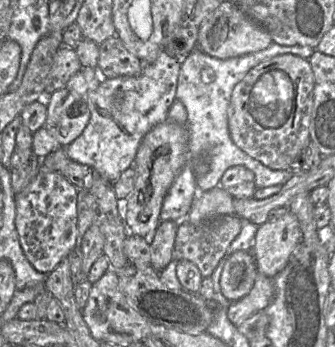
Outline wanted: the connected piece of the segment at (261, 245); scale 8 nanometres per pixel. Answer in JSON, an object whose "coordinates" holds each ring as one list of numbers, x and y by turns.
{"coordinates":[[289,210,277,220,267,220,258,227,252,248,258,272,273,278,286,267,301,241,298,218]]}

